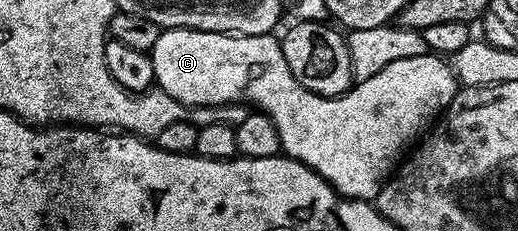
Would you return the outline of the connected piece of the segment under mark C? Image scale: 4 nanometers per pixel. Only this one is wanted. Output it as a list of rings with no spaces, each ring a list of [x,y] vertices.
[[[163,30],[157,44],[153,44],[149,52],[153,60],[155,86],[169,92],[173,100],[181,100],[181,104],[186,106],[220,106],[242,102],[258,108],[273,120],[277,136],[281,136],[282,153],[288,158],[296,158],[310,170],[316,170],[345,198],[376,198],[383,183],[404,161],[409,147],[424,137],[428,127],[446,111],[447,105],[461,89],[452,63],[428,52],[421,56],[409,56],[405,60],[393,60],[393,64],[385,64],[377,76],[369,76],[369,80],[364,82],[356,81],[345,94],[326,98],[302,86],[293,72],[289,72],[289,64],[285,64],[283,55],[283,43],[275,37],[274,33],[245,36],[204,30]]]

